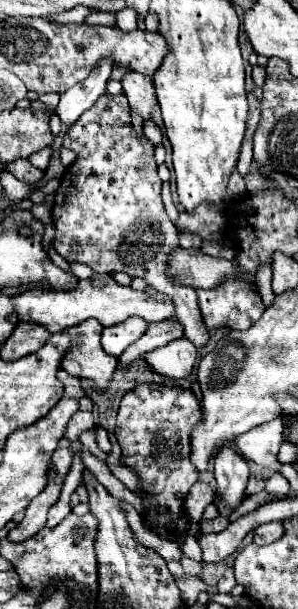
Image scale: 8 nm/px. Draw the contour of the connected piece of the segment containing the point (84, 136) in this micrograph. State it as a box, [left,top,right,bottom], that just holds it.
[52,93,210,347]

